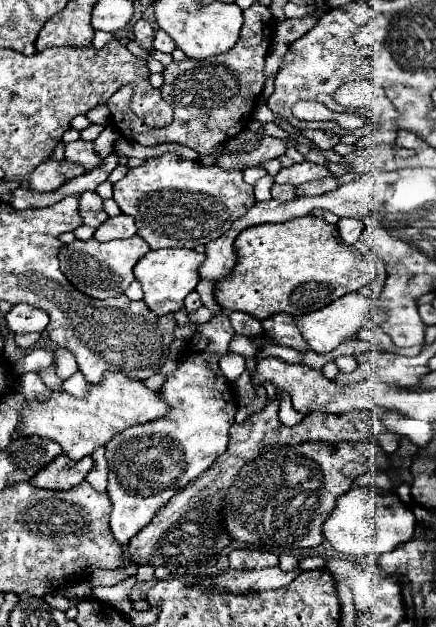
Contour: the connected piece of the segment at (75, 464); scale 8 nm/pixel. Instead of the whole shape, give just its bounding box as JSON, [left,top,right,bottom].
[30,453,94,489]

